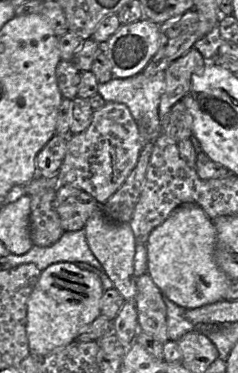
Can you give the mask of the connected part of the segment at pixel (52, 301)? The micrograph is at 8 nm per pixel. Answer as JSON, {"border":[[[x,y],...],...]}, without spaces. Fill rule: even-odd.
{"border":[[[59,262],[43,270],[27,305],[26,332],[30,354],[48,355],[76,340],[83,329],[101,315],[103,292],[100,277],[74,263]]]}

